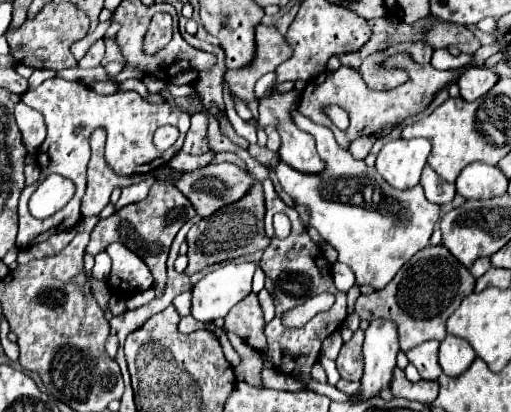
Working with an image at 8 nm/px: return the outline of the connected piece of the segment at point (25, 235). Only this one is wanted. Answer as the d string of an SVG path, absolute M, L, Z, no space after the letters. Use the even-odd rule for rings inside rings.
M59 77L43 81L35 91L27 91L21 101L33 109L37 109L47 125L47 137L39 147L37 153L37 163L41 167L41 177L37 183L31 187L25 187L19 197L19 235L17 235L17 247L29 247L35 243L37 237L49 231L67 231L77 225L77 219L81 219L81 199L87 191L87 165L91 159L91 147L89 147L89 135L97 127L107 129L107 143L105 143L105 161L117 175L143 175L153 169L153 165L163 167L169 163L169 159L179 153L185 133L189 129L189 111L181 107L171 107L171 105L151 105L147 103L137 91L119 91L113 95L97 95L93 89L79 81L65 81ZM35 101L35 103L33 103ZM161 125L175 125L179 129L179 139L173 147L167 151L159 151L153 145L153 133ZM77 129L81 129L77 133ZM51 173L59 173L67 179L71 179L77 187L73 199L55 215L47 219L35 219L29 213L27 201L31 193L37 189L37 185Z

